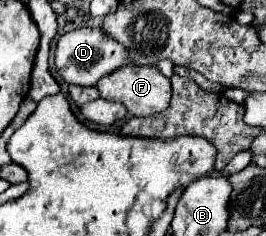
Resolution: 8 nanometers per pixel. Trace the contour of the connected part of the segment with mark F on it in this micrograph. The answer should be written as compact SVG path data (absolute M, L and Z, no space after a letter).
M138 65L122 67L122 69L102 77L96 87L98 87L102 99L126 105L128 113L134 117L146 117L146 115L154 115L158 111L164 111L170 103L170 97L172 97L170 79L162 77L160 71L154 67L138 67Z

